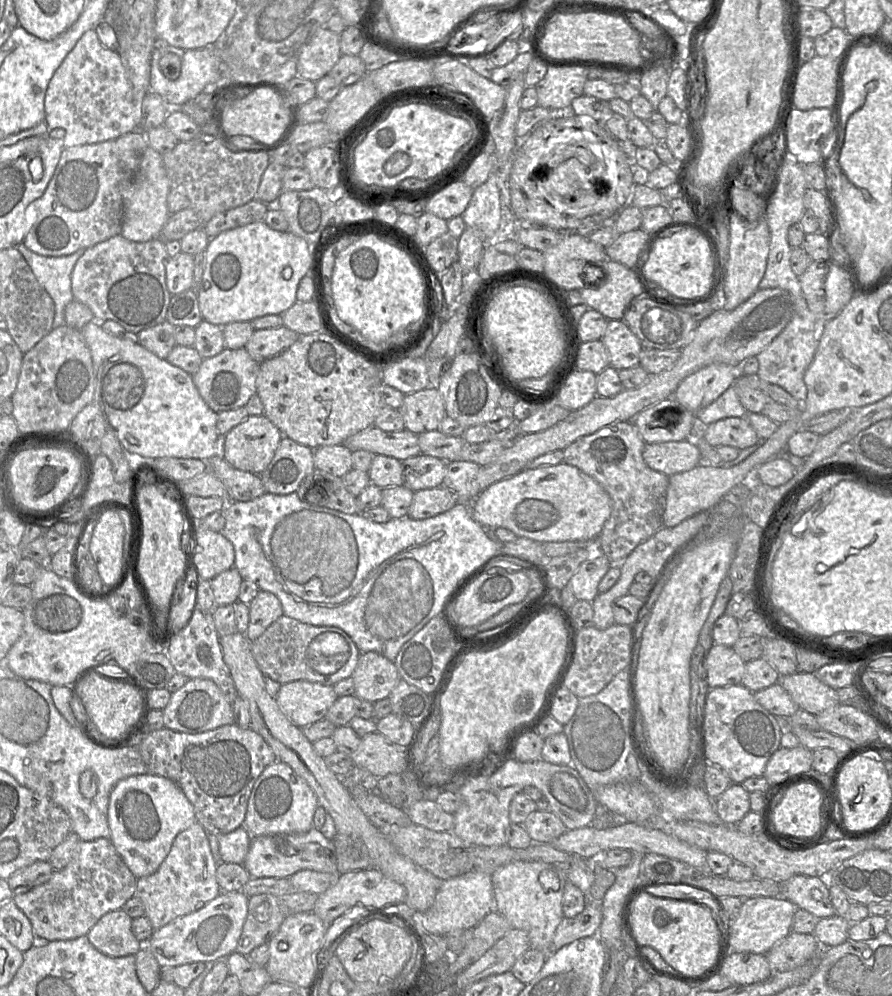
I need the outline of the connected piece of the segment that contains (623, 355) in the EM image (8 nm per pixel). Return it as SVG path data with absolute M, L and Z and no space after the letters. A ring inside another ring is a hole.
M608 320L601 341L609 355L609 365L617 371L640 364L640 353L643 348L623 320Z

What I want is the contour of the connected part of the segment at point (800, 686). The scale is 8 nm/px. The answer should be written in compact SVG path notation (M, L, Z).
M797 672L784 676L780 678L779 684L799 709L812 715L819 715L839 704L835 689L821 682L813 673Z

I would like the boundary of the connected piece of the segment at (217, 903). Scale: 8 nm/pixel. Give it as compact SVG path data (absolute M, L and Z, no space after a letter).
M242 891L221 892L200 909L177 917L154 930L148 947L161 968L193 962L225 960L236 949L248 912L248 896Z

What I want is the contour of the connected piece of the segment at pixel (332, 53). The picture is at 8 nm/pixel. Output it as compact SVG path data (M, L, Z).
M318 28L297 53L297 76L315 83L330 72L341 56L339 35Z

